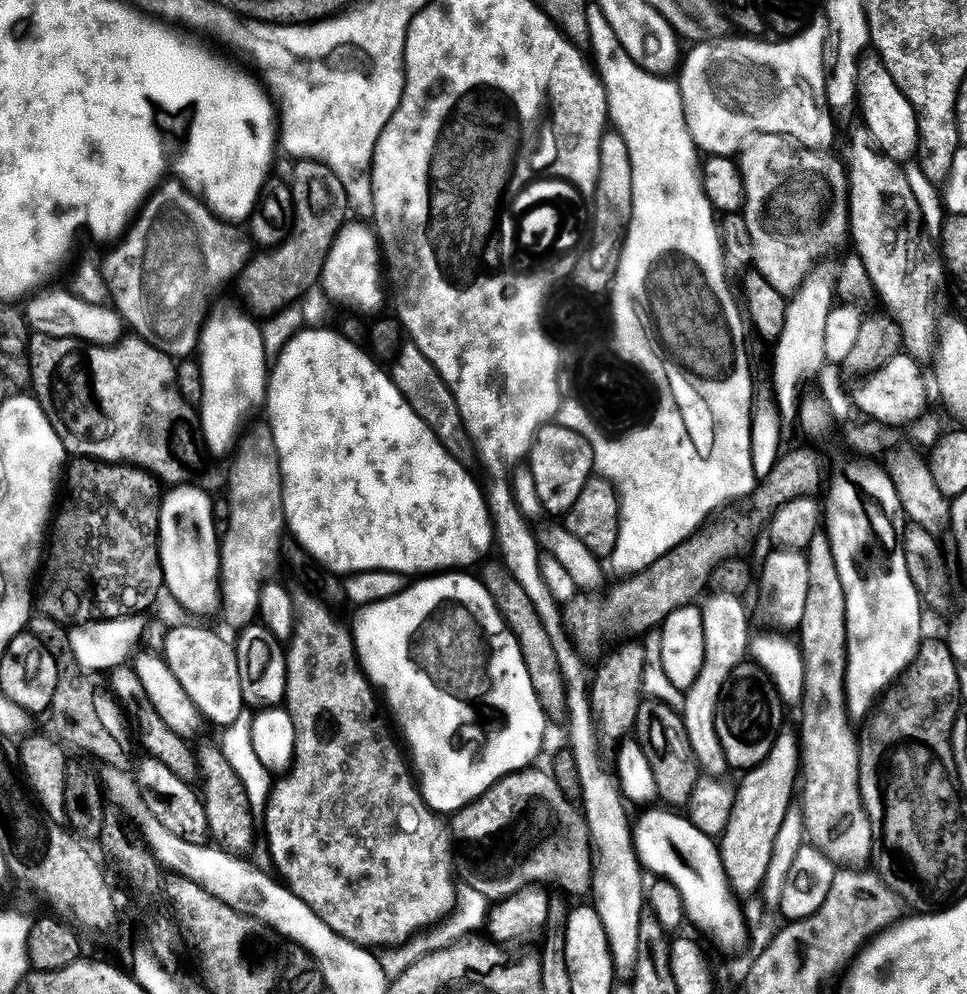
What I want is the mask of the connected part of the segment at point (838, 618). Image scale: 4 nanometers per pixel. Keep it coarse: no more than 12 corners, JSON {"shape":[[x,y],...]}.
{"shape":[[829,537],[806,547],[798,629],[804,827],[837,866],[872,860],[844,697],[846,594]]}

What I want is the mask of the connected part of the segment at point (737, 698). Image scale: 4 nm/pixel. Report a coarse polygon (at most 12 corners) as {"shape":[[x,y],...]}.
{"shape":[[755,662],[739,664],[716,711],[729,762],[765,760],[786,705]]}

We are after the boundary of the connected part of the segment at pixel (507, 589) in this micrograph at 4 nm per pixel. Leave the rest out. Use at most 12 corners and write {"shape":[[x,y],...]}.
{"shape":[[499,559],[478,578],[520,643],[540,705],[565,711],[550,638],[518,578]]}

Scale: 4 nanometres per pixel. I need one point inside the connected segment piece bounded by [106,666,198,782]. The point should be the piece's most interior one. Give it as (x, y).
(163, 744)

